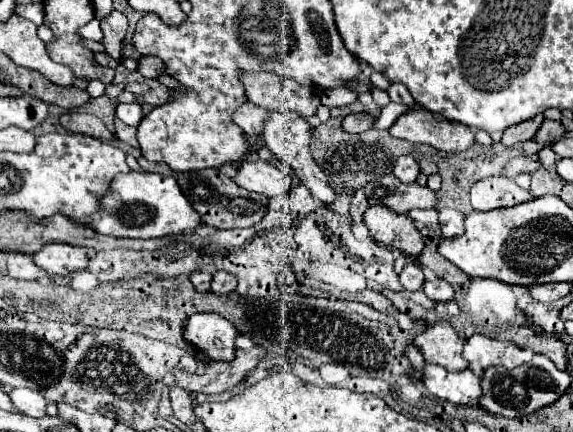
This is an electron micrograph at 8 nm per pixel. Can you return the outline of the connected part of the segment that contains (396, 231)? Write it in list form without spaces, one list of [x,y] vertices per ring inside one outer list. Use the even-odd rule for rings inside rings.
[[[371,205],[365,211],[365,225],[369,227],[375,241],[395,247],[405,255],[417,257],[423,251],[423,239],[409,215],[393,213],[385,205]]]

